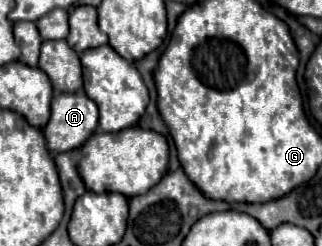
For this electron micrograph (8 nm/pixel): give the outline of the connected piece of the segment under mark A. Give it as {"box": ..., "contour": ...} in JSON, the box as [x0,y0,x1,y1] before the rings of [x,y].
{"box":[43,92,97,152],"contour":[[[83,92],[57,94],[51,102],[51,118],[43,128],[51,152],[79,148],[97,130],[97,104]]]}

